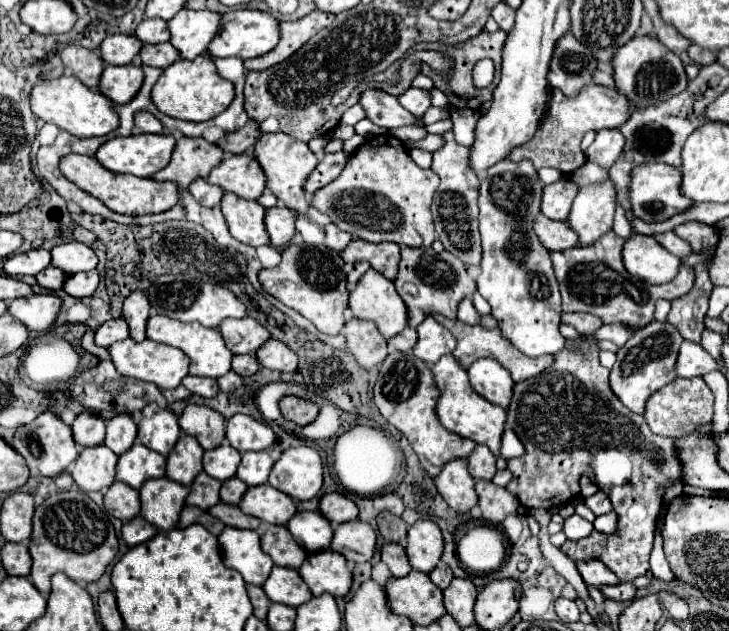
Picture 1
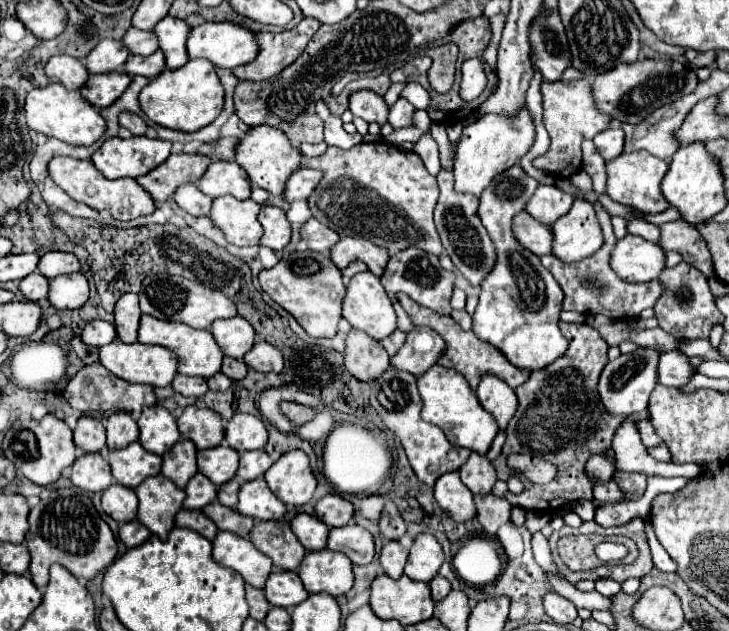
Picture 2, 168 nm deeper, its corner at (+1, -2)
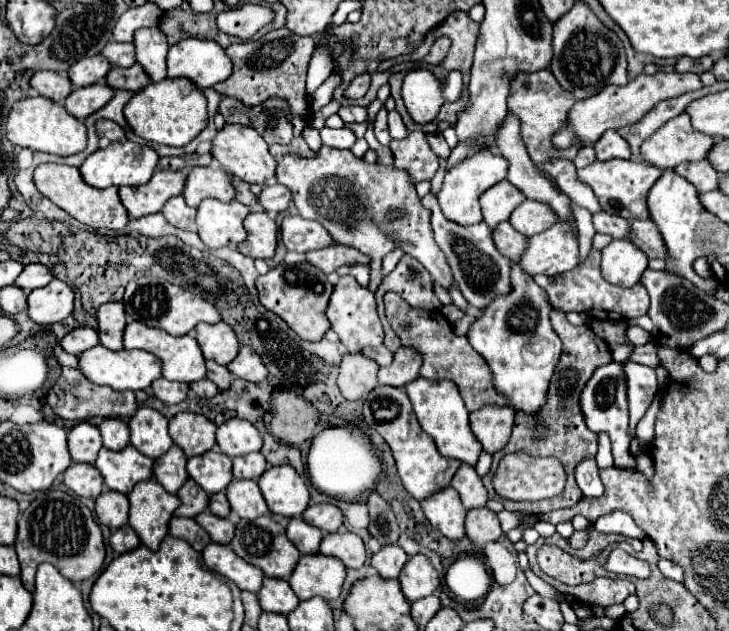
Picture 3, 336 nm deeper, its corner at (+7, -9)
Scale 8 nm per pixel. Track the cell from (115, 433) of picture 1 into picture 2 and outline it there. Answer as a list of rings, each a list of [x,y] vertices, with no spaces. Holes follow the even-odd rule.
[[[111,414],[107,422],[107,446],[111,450],[125,448],[139,436],[137,422],[131,414]]]

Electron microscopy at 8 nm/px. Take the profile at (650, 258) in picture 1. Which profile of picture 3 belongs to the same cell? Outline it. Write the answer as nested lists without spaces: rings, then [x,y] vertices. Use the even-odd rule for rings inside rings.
[[[611,241],[603,251],[601,273],[619,287],[633,287],[639,283],[643,271],[649,267],[649,257],[631,241]]]

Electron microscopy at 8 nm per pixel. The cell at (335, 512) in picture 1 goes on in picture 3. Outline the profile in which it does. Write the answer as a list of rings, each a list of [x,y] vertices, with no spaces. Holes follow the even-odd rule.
[[[315,503],[315,505],[309,505],[303,513],[303,519],[321,529],[323,533],[335,533],[341,529],[343,525],[343,515],[341,515],[341,509],[333,503]]]

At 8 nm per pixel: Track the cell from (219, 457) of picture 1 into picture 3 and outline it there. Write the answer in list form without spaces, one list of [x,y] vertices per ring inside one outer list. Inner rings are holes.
[[[207,451],[203,455],[191,457],[187,461],[187,471],[209,495],[225,491],[233,479],[231,459],[221,451]]]

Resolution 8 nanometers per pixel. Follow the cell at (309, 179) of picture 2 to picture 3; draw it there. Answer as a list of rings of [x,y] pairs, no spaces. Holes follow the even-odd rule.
[[[281,183],[263,187],[259,195],[259,203],[265,207],[267,213],[283,213],[291,205],[291,199],[293,199],[291,191]]]

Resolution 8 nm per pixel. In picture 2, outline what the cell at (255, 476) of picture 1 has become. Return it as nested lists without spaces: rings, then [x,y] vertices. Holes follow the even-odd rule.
[[[265,450],[243,452],[243,454],[241,454],[241,462],[239,462],[237,476],[239,476],[243,482],[247,482],[247,480],[251,480],[251,478],[261,478],[271,464],[273,464],[273,460],[269,458],[269,454],[267,454]]]

